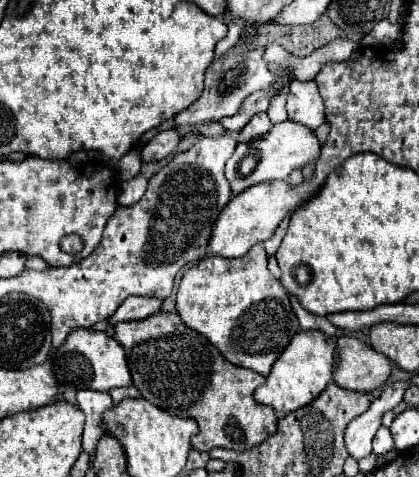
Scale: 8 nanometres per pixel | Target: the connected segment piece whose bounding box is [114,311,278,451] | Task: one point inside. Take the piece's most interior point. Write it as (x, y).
(175, 368)

